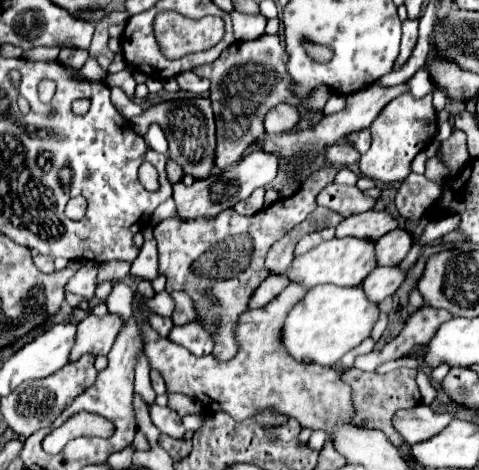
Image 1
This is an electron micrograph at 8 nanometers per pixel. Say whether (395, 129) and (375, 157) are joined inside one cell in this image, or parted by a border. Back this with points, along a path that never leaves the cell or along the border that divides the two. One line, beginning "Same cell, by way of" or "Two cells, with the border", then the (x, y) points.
Same cell, by way of (393, 148)

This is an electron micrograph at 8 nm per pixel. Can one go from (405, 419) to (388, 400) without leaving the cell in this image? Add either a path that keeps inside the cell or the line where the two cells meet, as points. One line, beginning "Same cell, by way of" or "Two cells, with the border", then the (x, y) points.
Two cells, with the border (405, 443), (404, 439), (397, 435), (395, 428), (392, 426), (392, 418), (399, 409), (410, 409), (422, 403)

